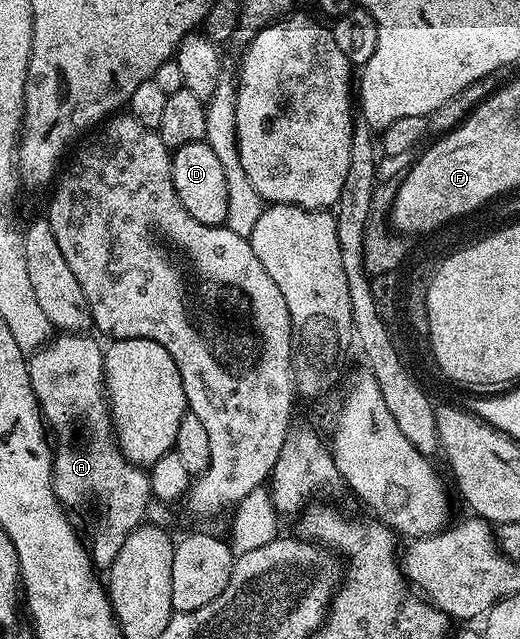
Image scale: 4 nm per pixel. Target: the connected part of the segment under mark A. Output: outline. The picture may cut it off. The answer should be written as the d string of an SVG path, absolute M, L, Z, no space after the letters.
M82 332L53 335L47 344L31 353L27 361L30 387L34 390L34 398L54 445L52 489L65 509L78 521L93 564L97 569L107 570L114 558L118 558L122 542L126 542L134 529L145 523L148 500L153 499L153 494L147 471L141 465L132 463L116 442L112 413L108 410L108 397L104 391L104 348L95 338L95 335Z

